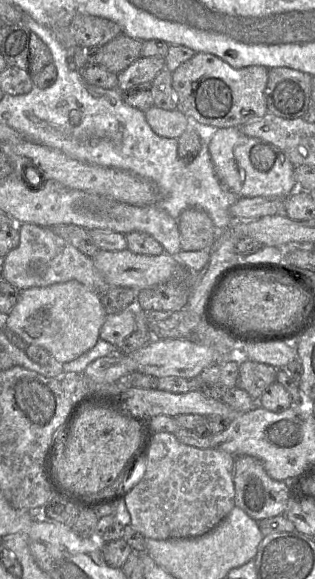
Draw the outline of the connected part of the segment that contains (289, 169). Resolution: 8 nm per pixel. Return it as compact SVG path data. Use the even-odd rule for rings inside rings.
M240 127L220 128L209 142L209 153L220 182L238 198L287 198L297 187L295 166L275 145L248 137Z

